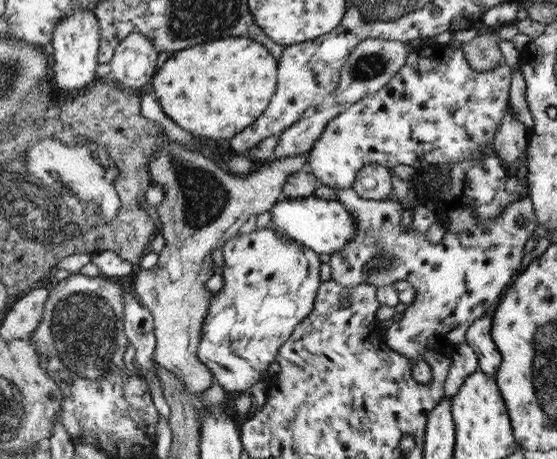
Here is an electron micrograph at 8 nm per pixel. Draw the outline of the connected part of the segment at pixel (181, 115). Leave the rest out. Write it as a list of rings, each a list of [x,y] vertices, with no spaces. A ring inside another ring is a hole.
[[[248,37],[222,38],[190,47],[186,51],[180,51],[174,59],[166,60],[159,68],[159,72],[153,79],[153,90],[168,115],[195,137],[206,138],[210,142],[230,140],[262,115],[262,112],[269,107],[274,92],[277,91],[280,65],[268,51],[269,49],[266,49],[261,42],[252,41]]]

